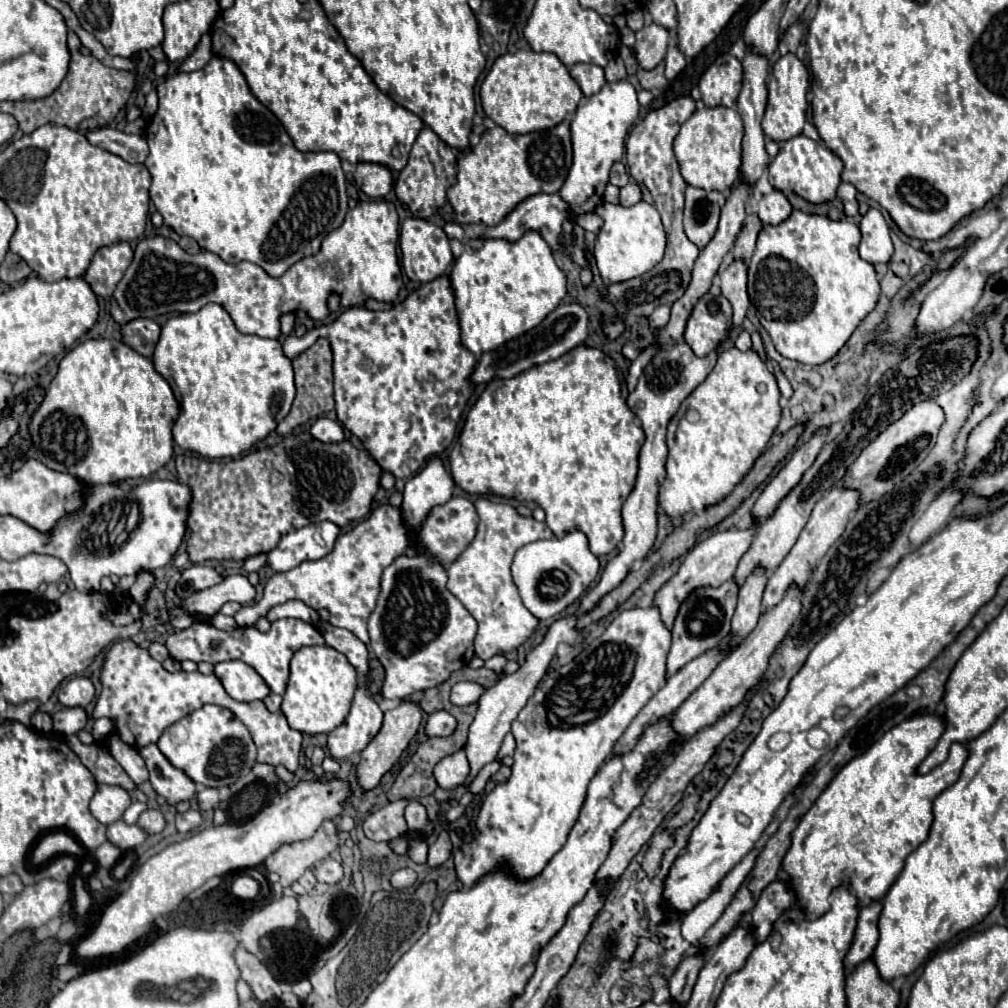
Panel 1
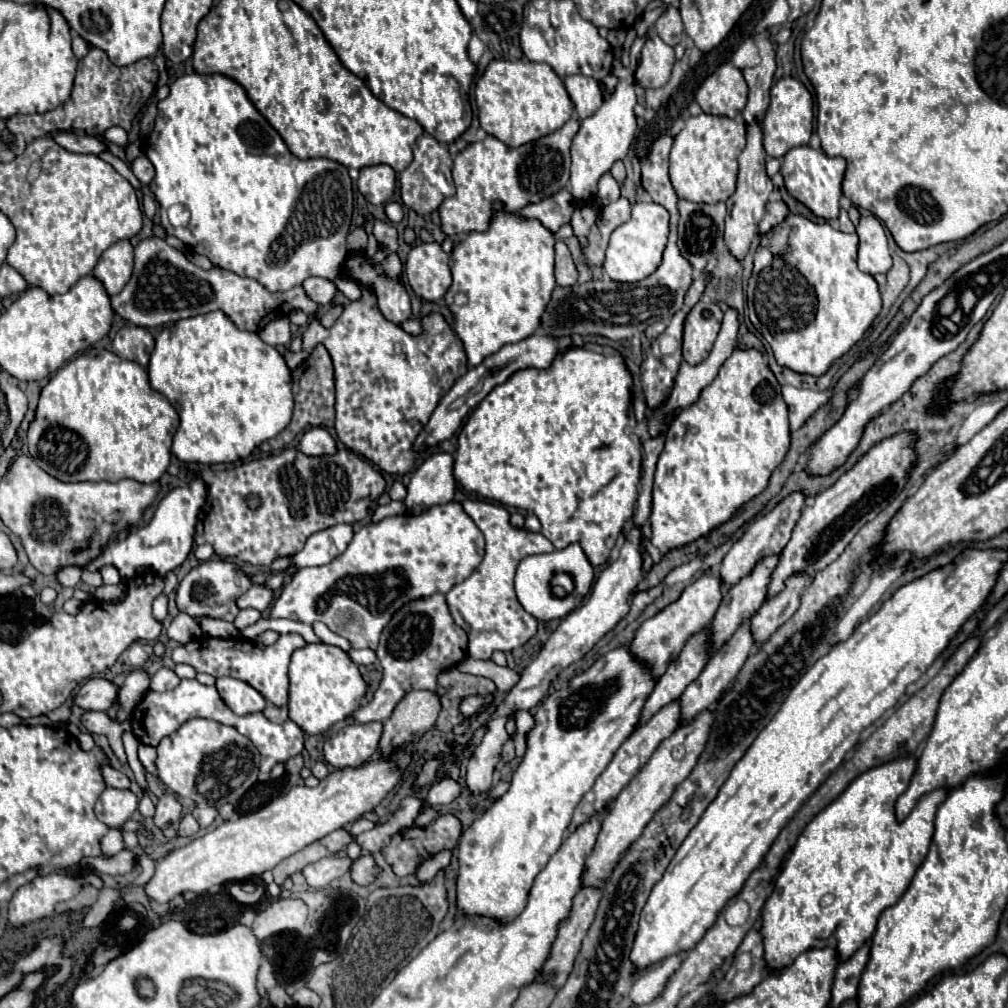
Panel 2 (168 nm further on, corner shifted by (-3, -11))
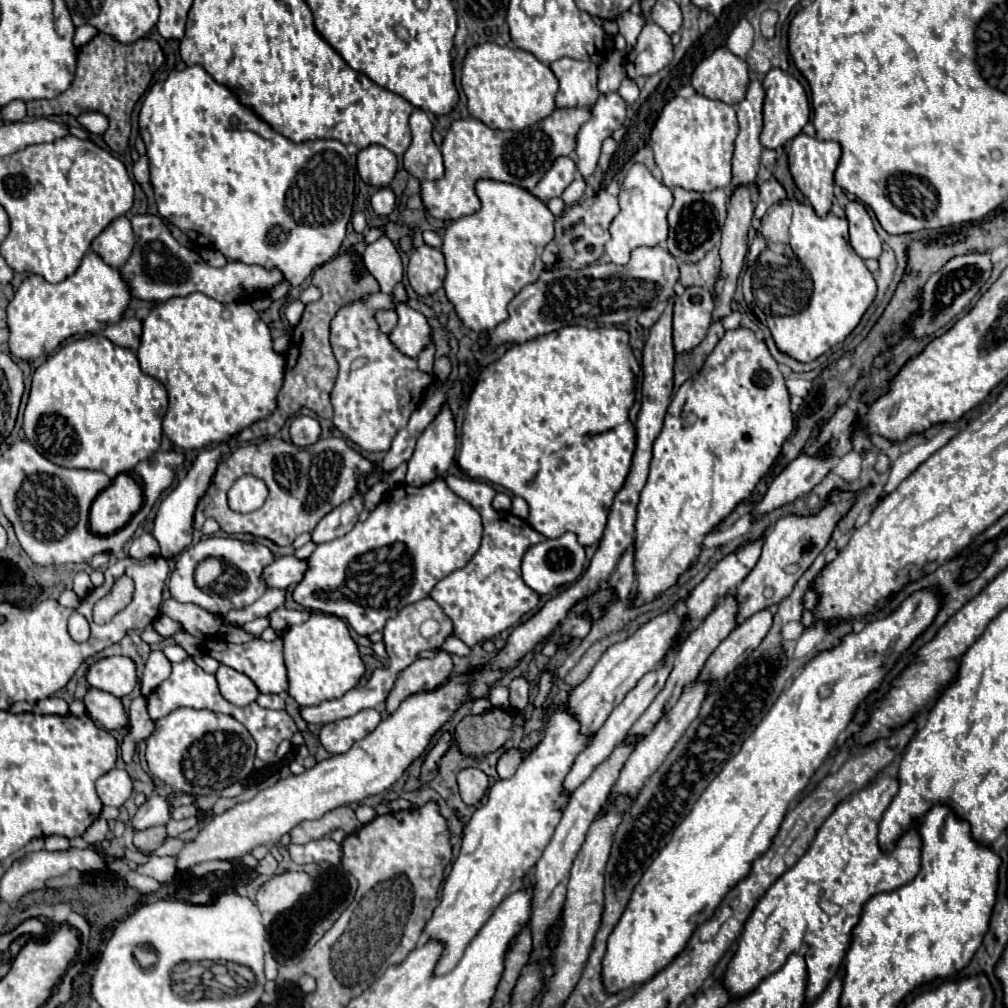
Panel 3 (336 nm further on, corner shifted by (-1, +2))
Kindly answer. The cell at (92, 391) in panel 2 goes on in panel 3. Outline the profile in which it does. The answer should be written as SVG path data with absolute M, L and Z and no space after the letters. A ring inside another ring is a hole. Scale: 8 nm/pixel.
M91 334L69 342L35 370L23 430L33 448L53 464L63 468L99 470L109 478L117 478L123 472L131 472L131 468L159 450L163 436L161 418L167 414L167 406L165 386L143 374L137 356L129 348L115 346L103 334Z

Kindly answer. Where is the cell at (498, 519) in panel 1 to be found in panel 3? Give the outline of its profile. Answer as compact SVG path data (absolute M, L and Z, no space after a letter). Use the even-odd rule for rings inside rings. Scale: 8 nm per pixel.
M447 476L445 482L457 496L467 500L481 514L483 540L471 562L465 568L455 570L439 580L429 596L439 602L445 614L453 620L455 636L461 638L467 646L475 646L515 626L525 614L537 608L539 594L535 594L521 580L521 558L529 546L543 542L545 536L539 534L529 522L513 516L511 512L495 510L491 506L495 490L489 484L455 476Z

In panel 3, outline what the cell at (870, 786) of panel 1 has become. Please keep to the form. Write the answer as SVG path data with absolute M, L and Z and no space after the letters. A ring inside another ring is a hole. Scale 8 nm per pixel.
M883 774L839 802L817 828L815 838L797 864L783 872L761 896L745 922L737 942L737 954L727 968L727 986L731 986L737 996L751 992L763 978L777 972L789 954L807 944L807 1002L813 1002L841 968L865 902L879 892L897 890L915 878L921 866L919 822L903 832L893 850L885 852L877 840L879 820L897 790L899 780ZM822 900L832 903L832 913L823 911Z

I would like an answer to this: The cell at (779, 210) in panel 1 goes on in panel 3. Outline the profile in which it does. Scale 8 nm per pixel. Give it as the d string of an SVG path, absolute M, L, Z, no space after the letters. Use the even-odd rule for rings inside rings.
M775 178L761 182L759 184L759 200L757 200L757 206L755 206L755 218L763 218L767 208L773 206L775 202L783 200L783 198L785 198L785 190Z

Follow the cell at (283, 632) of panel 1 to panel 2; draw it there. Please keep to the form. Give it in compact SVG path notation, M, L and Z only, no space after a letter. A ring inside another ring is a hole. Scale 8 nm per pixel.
M281 635L275 645L269 645L265 649L259 649L253 641L237 637L237 639L213 639L213 637L201 637L187 645L179 645L173 649L171 659L175 663L189 663L201 673L209 673L213 677L233 677L249 683L253 689L257 689L267 701L281 707L287 705L287 693L289 693L289 679L287 679L287 667L289 659L295 649L305 647L305 641L299 635Z

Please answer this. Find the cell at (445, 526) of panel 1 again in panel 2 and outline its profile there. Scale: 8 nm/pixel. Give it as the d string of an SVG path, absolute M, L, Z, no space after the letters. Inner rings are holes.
M457 501L429 507L429 511L423 511L421 515L407 513L397 517L385 517L377 525L361 527L353 535L349 547L331 563L321 567L299 569L273 603L271 617L285 617L309 625L321 621L337 635L349 639L353 649L377 649L383 627L405 603L411 603L413 599L431 597L435 593L447 593L453 585L465 581L477 569L483 559L483 553L483 533Z

